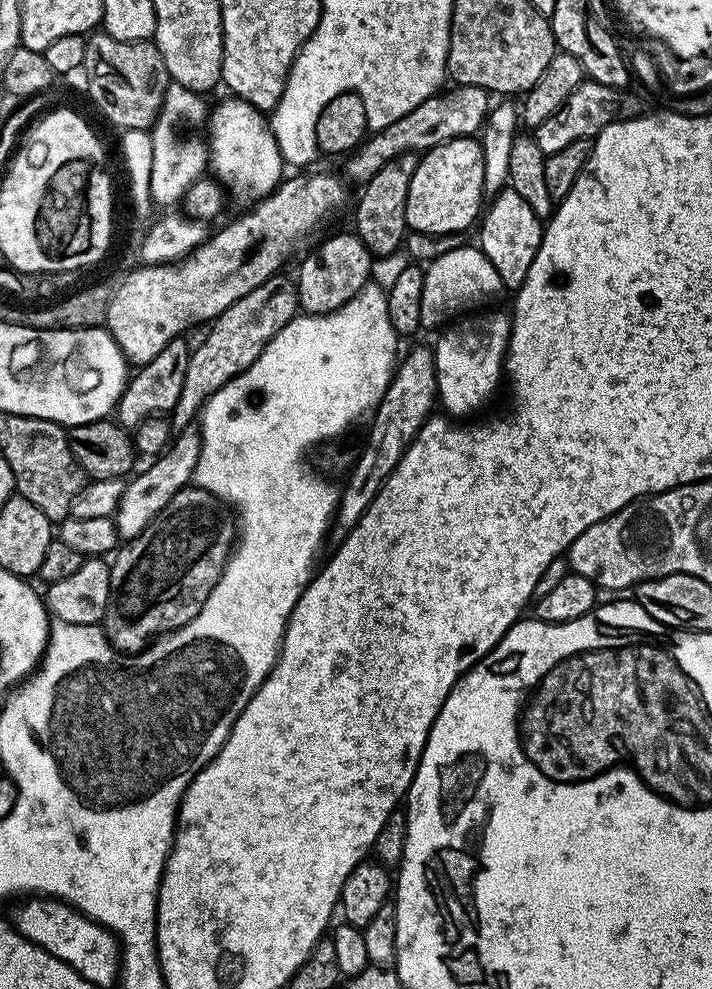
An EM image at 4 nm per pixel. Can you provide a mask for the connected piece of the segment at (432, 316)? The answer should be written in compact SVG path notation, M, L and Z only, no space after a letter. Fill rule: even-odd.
M465 246L458 250L450 250L450 254L434 258L424 268L421 329L440 330L465 314L487 309L491 305L488 303L498 299L500 292L504 291L505 286L502 278L498 278L498 270L490 266L490 258L486 258L486 254L480 251L479 247Z

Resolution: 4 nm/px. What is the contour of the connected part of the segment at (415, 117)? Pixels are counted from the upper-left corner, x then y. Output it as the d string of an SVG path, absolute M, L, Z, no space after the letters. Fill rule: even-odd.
M456 84L450 88L426 98L422 106L414 106L414 110L406 114L406 118L398 118L398 122L394 122L389 128L369 135L364 143L347 157L347 179L367 182L374 174L378 174L378 170L382 170L386 162L401 156L404 152L423 154L429 148L444 144L448 140L457 140L459 136L475 137L483 128L484 119L488 117L490 94L485 88L469 84Z

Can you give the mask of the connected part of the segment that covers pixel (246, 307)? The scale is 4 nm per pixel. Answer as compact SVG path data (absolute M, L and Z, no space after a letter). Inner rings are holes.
M277 274L262 286L250 290L234 306L213 320L208 329L208 337L200 345L191 349L186 366L186 378L182 378L182 394L178 397L178 406L170 414L173 429L181 430L190 426L199 417L201 408L226 382L246 371L262 354L262 350L297 315L300 308L300 295L295 279L287 280L284 274Z

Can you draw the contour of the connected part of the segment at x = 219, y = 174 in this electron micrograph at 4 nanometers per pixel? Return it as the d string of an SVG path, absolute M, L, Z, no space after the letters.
M227 99L211 109L206 125L206 136L210 141L210 168L213 173L216 171L215 179L225 189L233 188L251 202L259 202L280 187L286 163L265 113L245 100Z

